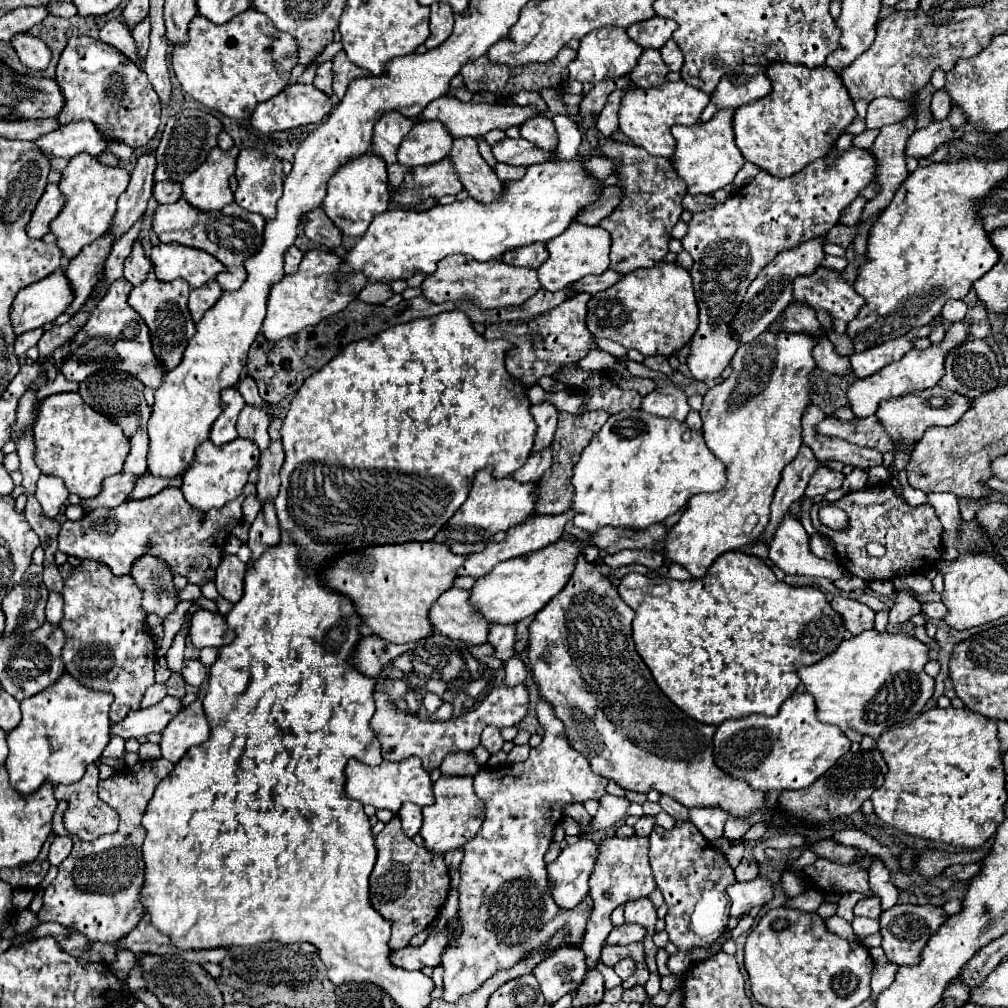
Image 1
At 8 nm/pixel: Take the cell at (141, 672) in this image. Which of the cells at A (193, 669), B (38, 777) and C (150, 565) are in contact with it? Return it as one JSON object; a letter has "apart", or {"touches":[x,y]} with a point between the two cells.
{"A":"apart","B":{"touches":[94,690]},"C":{"touches":[141,594]}}

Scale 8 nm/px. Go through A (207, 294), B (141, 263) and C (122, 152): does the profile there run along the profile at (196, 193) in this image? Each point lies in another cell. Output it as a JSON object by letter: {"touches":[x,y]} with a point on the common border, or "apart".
{"A":"apart","B":"apart","C":"apart"}

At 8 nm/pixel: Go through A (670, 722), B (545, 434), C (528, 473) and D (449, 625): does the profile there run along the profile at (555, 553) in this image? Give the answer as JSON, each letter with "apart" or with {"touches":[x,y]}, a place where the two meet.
{"A":{"touches":[563,586]},"B":"apart","C":"apart","D":{"touches":[474,611]}}

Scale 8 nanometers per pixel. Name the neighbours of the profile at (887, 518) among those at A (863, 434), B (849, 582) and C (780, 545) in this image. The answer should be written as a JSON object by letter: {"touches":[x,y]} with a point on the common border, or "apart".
{"A":"apart","B":{"touches":[859,577]},"C":{"touches":[842,566]}}

